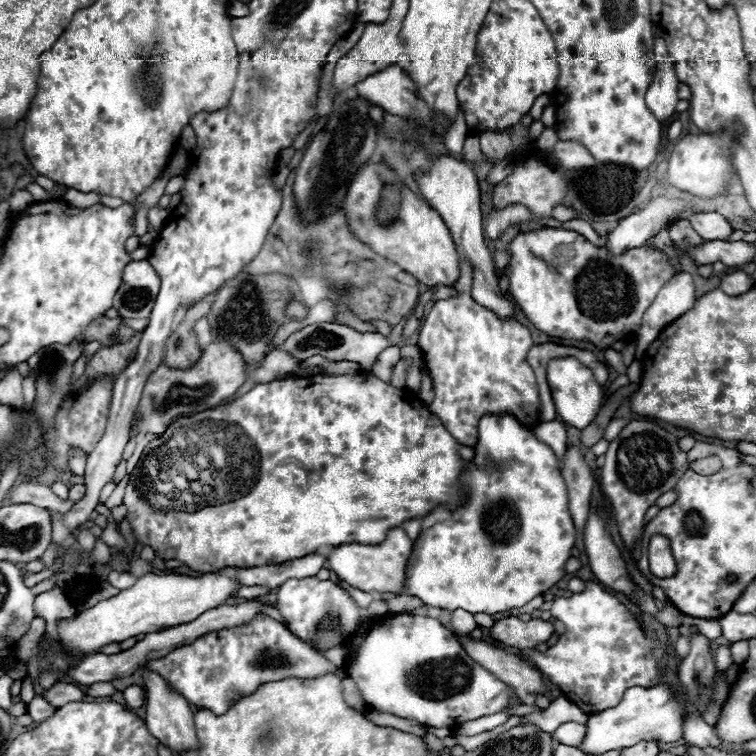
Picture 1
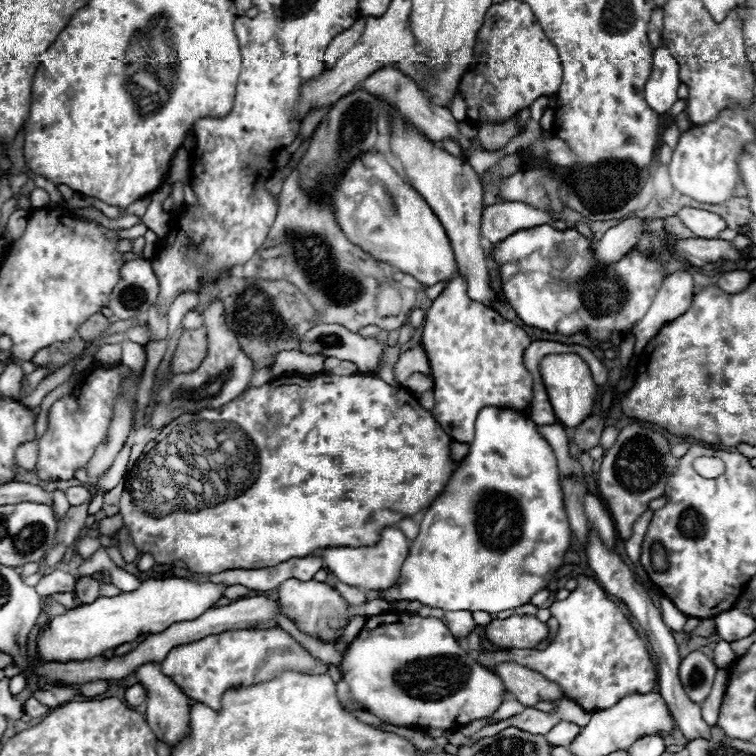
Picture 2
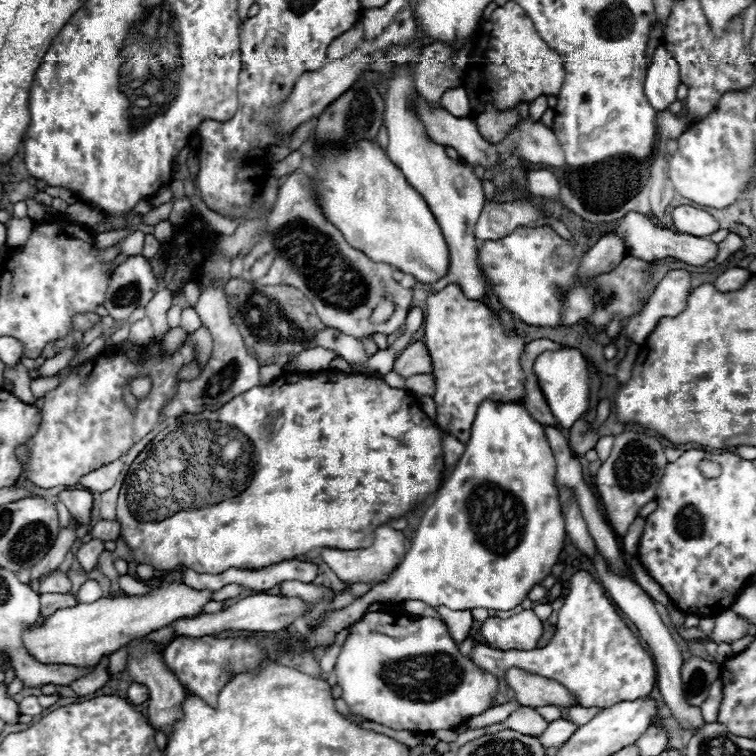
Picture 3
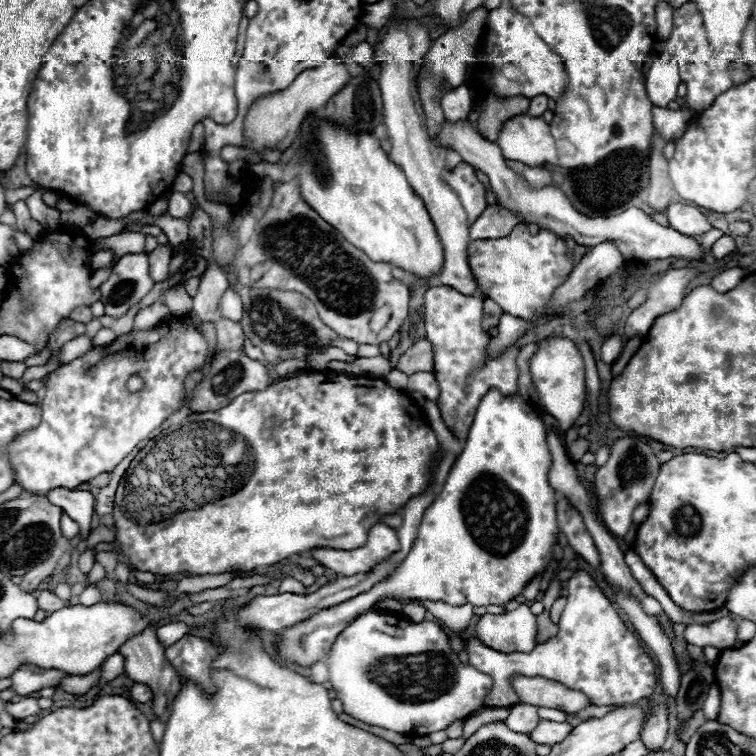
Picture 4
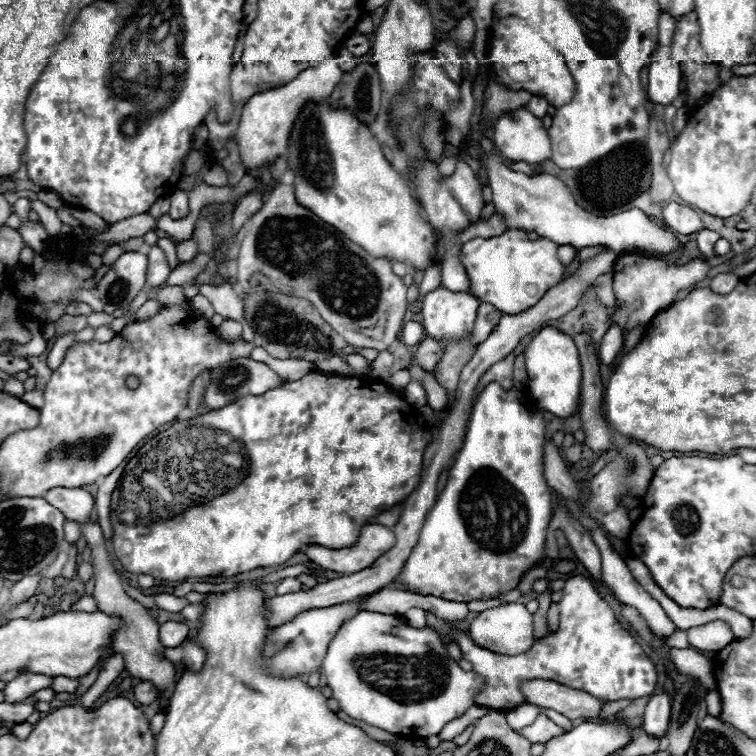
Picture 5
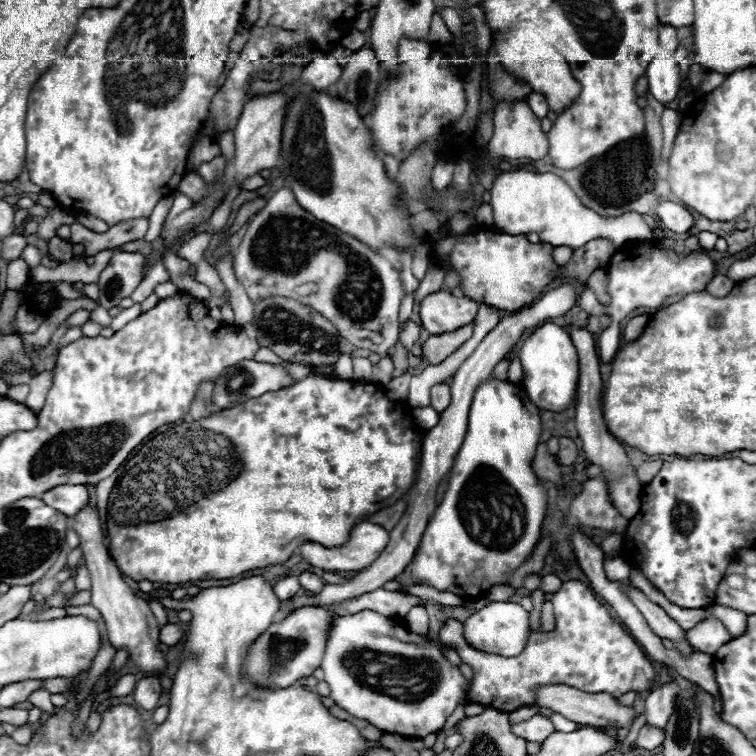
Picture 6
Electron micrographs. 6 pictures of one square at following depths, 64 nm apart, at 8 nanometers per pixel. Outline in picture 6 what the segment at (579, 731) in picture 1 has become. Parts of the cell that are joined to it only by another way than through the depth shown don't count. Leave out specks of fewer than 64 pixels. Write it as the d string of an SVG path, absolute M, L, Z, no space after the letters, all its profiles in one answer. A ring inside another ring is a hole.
M532 716L530 720L512 724L510 730L512 730L514 736L524 738L524 740L528 740L528 742L544 742L544 740L548 738L548 734L554 732L554 726L552 726L552 722L550 722L548 718Z

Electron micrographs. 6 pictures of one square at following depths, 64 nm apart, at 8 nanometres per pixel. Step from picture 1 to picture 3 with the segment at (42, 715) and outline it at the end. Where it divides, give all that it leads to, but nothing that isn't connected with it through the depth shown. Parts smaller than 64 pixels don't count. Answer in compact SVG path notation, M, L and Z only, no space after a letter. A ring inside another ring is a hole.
M26 696L24 700L18 702L18 714L20 716L36 716L42 712L42 706L38 704L38 698L36 696Z

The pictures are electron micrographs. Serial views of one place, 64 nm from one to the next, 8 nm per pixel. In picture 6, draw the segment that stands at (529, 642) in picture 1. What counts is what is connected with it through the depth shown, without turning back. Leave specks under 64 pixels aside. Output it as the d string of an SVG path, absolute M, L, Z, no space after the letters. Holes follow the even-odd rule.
M490 602L482 610L470 614L464 622L464 638L468 644L480 652L498 654L498 656L518 656L526 644L530 632L528 612L514 602Z

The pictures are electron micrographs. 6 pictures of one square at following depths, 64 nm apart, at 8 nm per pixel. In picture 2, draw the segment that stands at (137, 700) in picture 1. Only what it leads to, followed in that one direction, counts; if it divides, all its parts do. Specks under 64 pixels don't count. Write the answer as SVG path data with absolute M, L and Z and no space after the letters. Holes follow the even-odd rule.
M134 684L126 688L126 702L130 706L140 706L146 700L146 688L142 684Z

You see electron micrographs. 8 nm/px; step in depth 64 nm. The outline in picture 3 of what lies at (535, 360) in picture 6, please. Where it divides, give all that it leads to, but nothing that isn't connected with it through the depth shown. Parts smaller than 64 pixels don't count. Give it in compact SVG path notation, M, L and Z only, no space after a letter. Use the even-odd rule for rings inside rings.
M562 346L554 352L542 352L534 362L534 374L556 422L562 428L570 428L576 420L580 420L580 416L588 410L590 396L590 372L584 354L570 346Z

